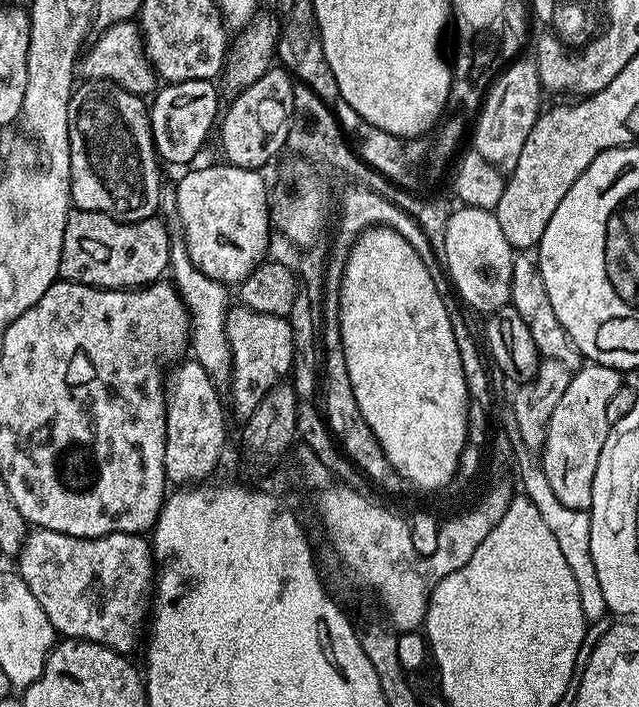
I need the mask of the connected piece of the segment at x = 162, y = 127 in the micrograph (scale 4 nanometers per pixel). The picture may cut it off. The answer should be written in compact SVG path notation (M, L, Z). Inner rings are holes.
M191 80L190 82L178 82L177 84L165 83L151 97L150 119L152 121L152 145L156 148L156 155L165 165L188 164L191 165L196 155L204 148L208 135L213 135L218 124L218 113L221 111L220 96L216 93L217 85L210 80Z

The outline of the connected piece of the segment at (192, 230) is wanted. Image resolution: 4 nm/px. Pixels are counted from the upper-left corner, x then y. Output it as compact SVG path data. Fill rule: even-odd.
M219 163L209 168L193 167L188 170L193 172L186 173L174 185L175 219L180 220L182 239L194 266L222 285L236 286L269 255L268 235L274 232L268 215L270 188L255 168Z

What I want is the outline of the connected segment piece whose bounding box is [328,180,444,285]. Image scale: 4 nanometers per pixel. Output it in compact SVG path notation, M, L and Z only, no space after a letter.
M347 181L346 186L340 192L340 212L338 214L338 224L334 230L334 236L330 239L328 260L336 260L340 264L340 271L345 272L346 262L349 261L350 250L354 242L357 241L361 232L373 224L380 225L383 228L394 229L396 233L401 234L402 238L417 250L418 256L425 262L426 268L430 271L430 276L434 278L437 285L441 285L444 280L444 270L439 257L434 252L429 240L424 234L421 226L410 217L406 211L402 211L398 205L393 204L376 191L362 183Z

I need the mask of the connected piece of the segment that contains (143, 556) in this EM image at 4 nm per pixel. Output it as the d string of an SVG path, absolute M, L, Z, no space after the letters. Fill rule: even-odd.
M37 528L29 531L18 557L18 571L30 586L30 594L38 598L46 618L61 637L89 640L115 652L132 654L140 635L145 635L150 605L154 599L154 561L152 545L143 535L135 532L115 532L98 538L74 538L54 530Z

